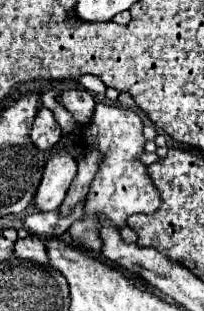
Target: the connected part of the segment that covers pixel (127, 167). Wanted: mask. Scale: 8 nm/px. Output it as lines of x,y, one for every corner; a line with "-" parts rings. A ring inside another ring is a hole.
99,103
95,107
93,121
83,127
83,141
89,149
99,149
103,155
103,165
97,171
91,191
85,203
85,219
75,221
71,227
71,237
81,243
81,249
99,253
101,239
97,237
97,219
95,217
111,217
117,227
123,227
127,217
133,213
153,213
161,203
149,175
147,167
139,163
135,157
143,153
143,123
135,111
121,109
115,105

